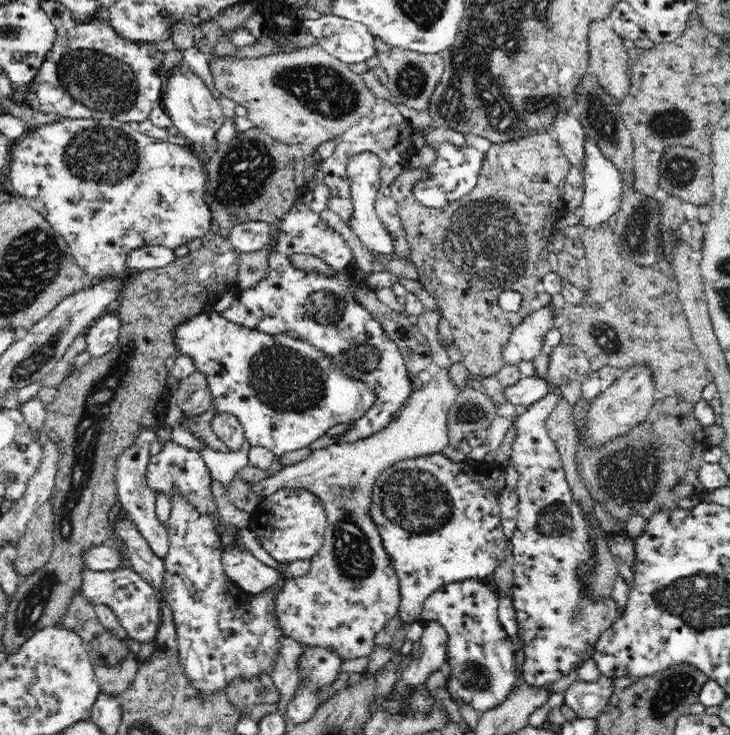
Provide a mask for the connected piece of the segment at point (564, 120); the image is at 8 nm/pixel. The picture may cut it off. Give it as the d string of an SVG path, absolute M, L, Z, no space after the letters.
M571 112L558 114L552 129L556 132L556 140L567 158L568 164L572 166L586 166L586 134L581 126L580 120Z

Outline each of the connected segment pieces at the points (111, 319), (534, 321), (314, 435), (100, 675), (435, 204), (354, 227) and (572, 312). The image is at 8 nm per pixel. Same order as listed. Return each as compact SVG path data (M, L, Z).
M116 315L100 316L94 325L84 331L86 352L94 358L108 354L111 348L116 345L119 328L119 318Z
M543 306L530 312L510 331L508 344L500 350L502 365L518 366L521 362L531 362L542 354L546 335L556 327L554 309Z
M216 311L202 313L180 325L175 342L181 354L189 354L198 369L208 375L217 412L231 412L242 423L245 440L254 446L269 448L275 455L310 446L338 424L353 424L372 406L374 396L368 387L344 376L322 351L294 336L269 335L252 330L224 318Z
M130 654L128 659L119 667L95 667L95 675L100 683L101 693L108 697L120 699L123 692L126 692L137 675L139 660L137 654Z
M446 142L437 150L437 160L434 165L429 166L432 177L429 181L420 181L413 188L416 198L430 208L442 208L450 200L458 200L461 196L469 195L480 180L482 168L486 164L486 154L478 151L468 142L465 146Z
M363 152L358 156L354 156L350 160L347 168L348 177L351 184L351 201L354 212L350 220L348 220L348 228L356 235L356 238L364 247L372 252L378 252L380 256L391 257L393 252L393 243L388 230L378 219L375 211L375 198L379 192L380 186L380 164L381 161L369 152Z
M611 223L606 224L603 227L604 228L600 228L598 232L594 232L594 234L588 234L586 231L581 233L581 240L584 245L584 258L582 260L587 270L588 288L586 288L586 290L582 290L582 300L580 300L580 302L576 302L574 304L566 302L563 308L559 311L558 329L563 336L561 344L577 346L588 357L591 364L591 370L594 370L594 372L599 372L599 370L605 366L614 367L621 372L630 370L634 367L646 367L646 369L648 369L648 373L651 374L655 387L654 390L658 399L678 397L683 400L686 399L692 401L694 404L700 402L700 400L703 399L703 390L709 384L708 380L705 378L708 375L708 371L702 355L694 342L691 327L689 326L687 316L685 315L685 310L678 299L677 281L667 277L664 273L659 271L657 267L642 267L622 259L615 244L615 236L612 232Z

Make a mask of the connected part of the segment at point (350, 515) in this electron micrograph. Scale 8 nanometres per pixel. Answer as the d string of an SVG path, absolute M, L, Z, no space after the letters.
M440 370L427 385L410 393L397 414L384 428L358 440L336 442L326 448L313 450L306 460L297 462L294 466L281 467L281 471L273 477L254 484L253 489L261 497L264 492L272 494L284 488L306 489L320 499L326 511L327 527L323 545L320 552L311 558L310 574L285 577L282 590L278 593L276 609L287 639L304 649L322 648L334 652L340 662L368 659L377 650L375 636L388 621L399 615L403 596L400 578L373 517L374 485L383 472L399 465L399 462L443 454L449 445L447 416L449 408L454 404L457 389L458 387L452 387L449 382L447 372Z

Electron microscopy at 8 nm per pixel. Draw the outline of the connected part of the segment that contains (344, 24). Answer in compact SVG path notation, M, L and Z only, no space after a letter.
M334 13L321 15L320 18L316 19L304 19L302 23L328 54L340 59L342 62L348 64L365 62L366 59L378 54L374 49L375 36L364 23L342 18Z

